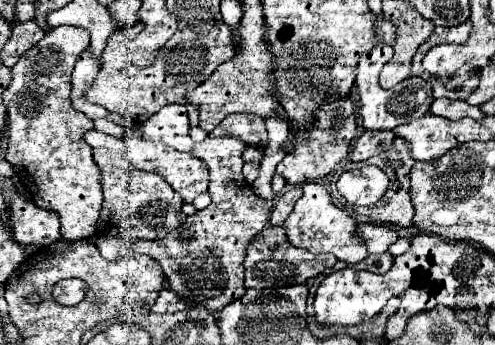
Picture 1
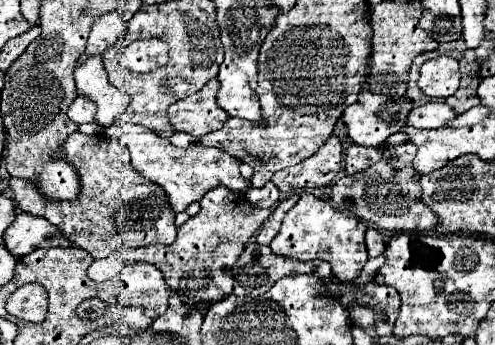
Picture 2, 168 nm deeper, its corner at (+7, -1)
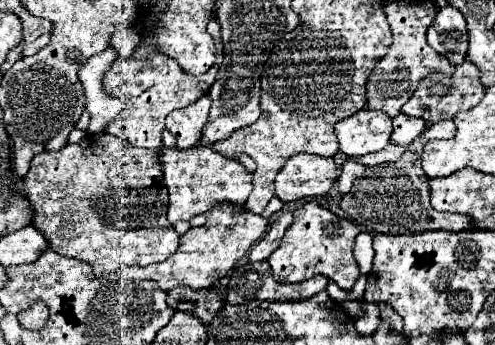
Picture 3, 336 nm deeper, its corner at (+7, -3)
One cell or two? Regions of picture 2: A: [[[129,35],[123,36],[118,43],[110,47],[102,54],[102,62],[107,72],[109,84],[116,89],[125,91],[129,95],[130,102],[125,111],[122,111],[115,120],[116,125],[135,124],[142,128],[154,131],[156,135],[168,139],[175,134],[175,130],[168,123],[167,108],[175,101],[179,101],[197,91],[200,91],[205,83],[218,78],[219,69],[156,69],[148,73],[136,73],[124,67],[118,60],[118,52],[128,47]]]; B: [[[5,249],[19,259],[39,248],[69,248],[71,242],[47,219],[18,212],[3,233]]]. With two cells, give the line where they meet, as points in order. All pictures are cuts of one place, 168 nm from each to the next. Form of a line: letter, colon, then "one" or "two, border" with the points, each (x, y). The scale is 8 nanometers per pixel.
A: one
B: one

